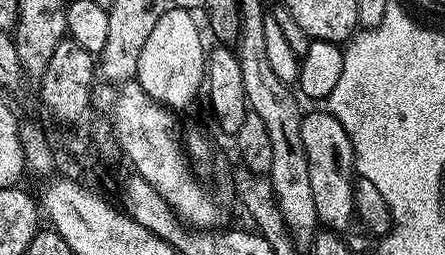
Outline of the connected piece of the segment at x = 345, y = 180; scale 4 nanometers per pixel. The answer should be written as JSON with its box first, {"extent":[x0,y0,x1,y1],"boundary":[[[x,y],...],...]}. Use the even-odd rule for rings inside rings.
{"extent":[300,108,354,232],"boundary":[[[320,108],[313,114],[305,113],[300,120],[302,148],[308,161],[310,189],[314,194],[317,219],[333,232],[344,232],[354,222],[354,159],[353,146],[346,130],[327,109]]]}

